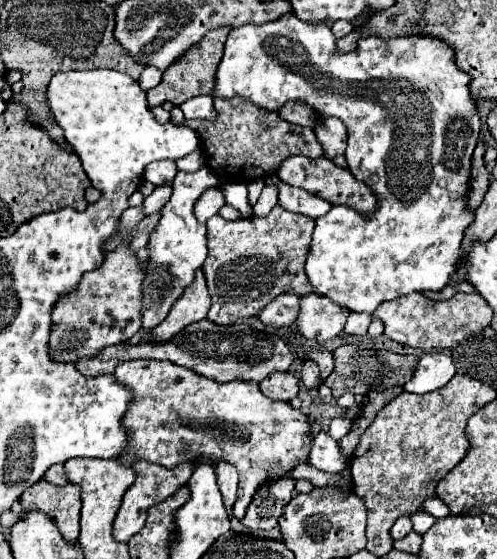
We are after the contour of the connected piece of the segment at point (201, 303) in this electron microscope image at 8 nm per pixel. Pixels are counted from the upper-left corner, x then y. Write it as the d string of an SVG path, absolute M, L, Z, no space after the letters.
M202 268L198 270L198 274L194 276L194 284L186 286L186 292L182 294L182 298L178 298L178 302L172 306L168 318L164 318L150 334L150 338L146 338L144 342L166 342L170 340L174 334L178 334L182 328L186 328L188 324L194 324L202 318L206 318L208 310L210 310L210 298L208 298L208 288L206 288L206 278L202 274Z

